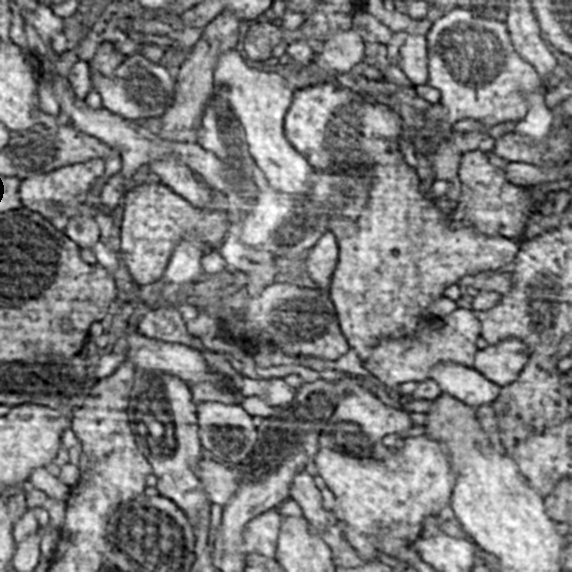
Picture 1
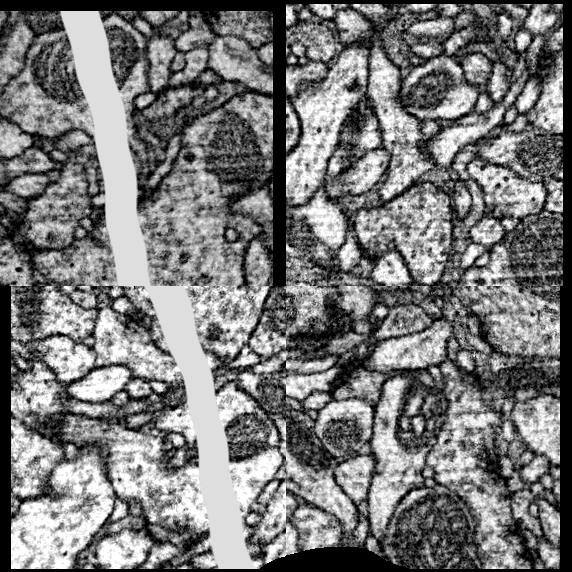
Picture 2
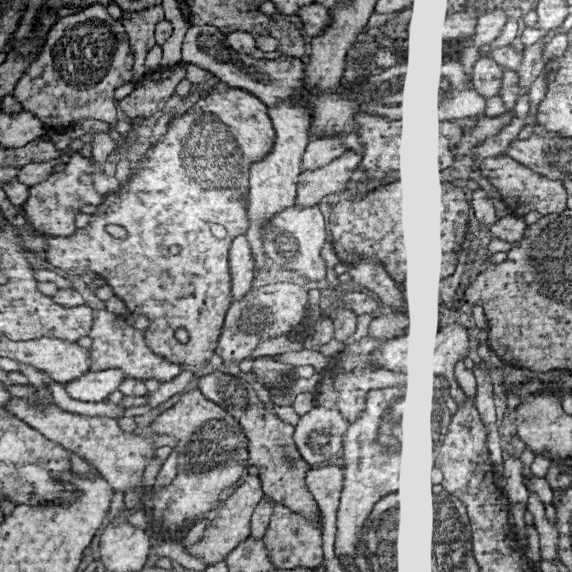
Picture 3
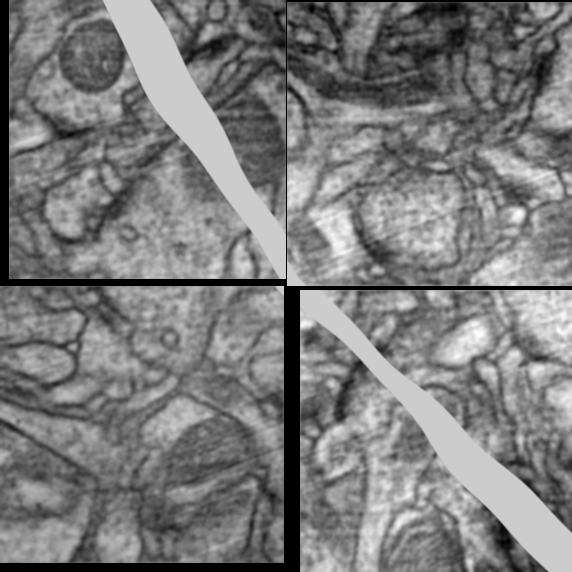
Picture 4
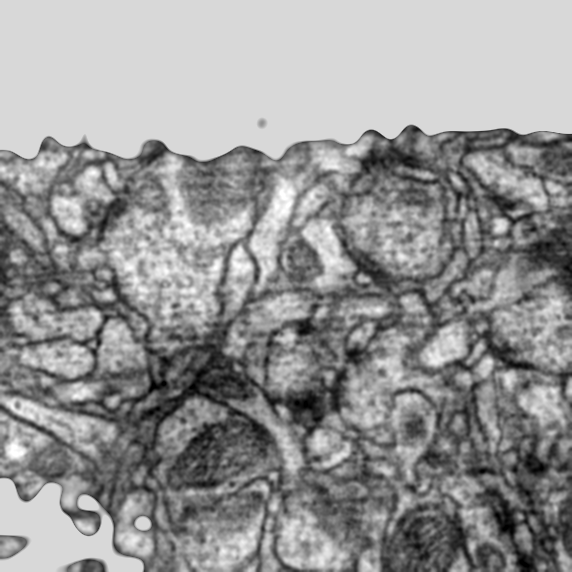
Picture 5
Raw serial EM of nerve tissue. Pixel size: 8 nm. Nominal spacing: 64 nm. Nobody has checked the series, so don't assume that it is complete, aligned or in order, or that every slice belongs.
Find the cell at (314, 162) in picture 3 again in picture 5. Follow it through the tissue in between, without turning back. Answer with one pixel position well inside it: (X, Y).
(362, 145)

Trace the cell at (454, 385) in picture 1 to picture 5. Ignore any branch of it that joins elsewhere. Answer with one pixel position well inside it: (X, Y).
(67, 392)

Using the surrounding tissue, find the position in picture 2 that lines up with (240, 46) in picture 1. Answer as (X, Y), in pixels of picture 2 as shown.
(339, 47)

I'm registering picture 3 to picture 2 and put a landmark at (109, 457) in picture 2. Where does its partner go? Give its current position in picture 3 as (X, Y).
(107, 458)

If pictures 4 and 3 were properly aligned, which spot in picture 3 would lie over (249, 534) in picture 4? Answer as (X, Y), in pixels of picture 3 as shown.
(247, 536)

